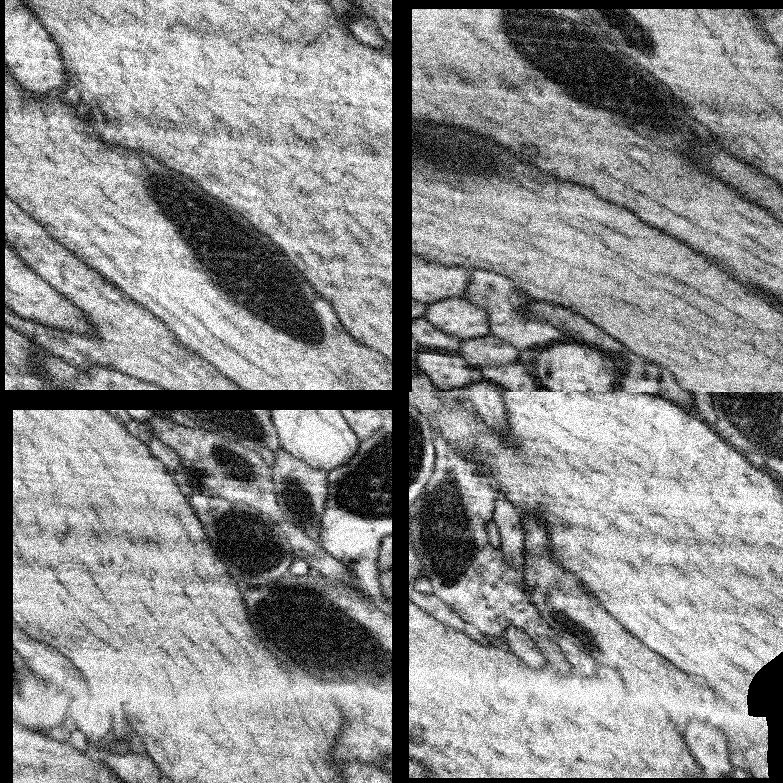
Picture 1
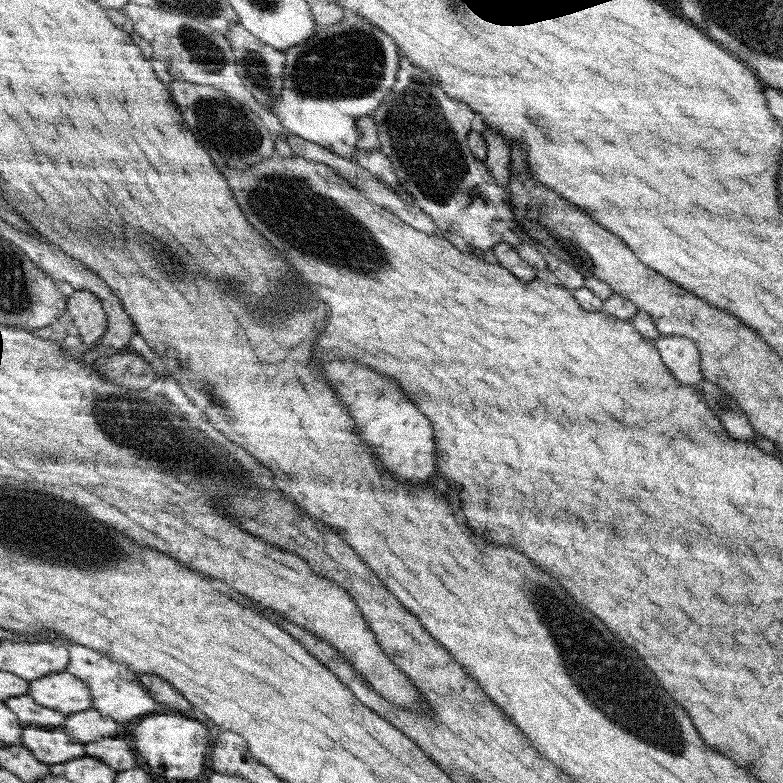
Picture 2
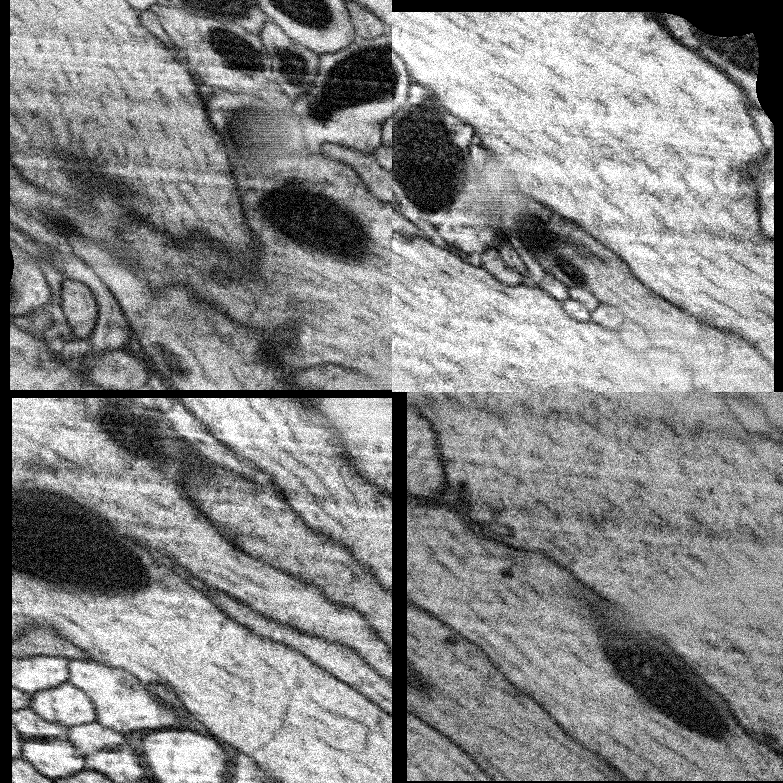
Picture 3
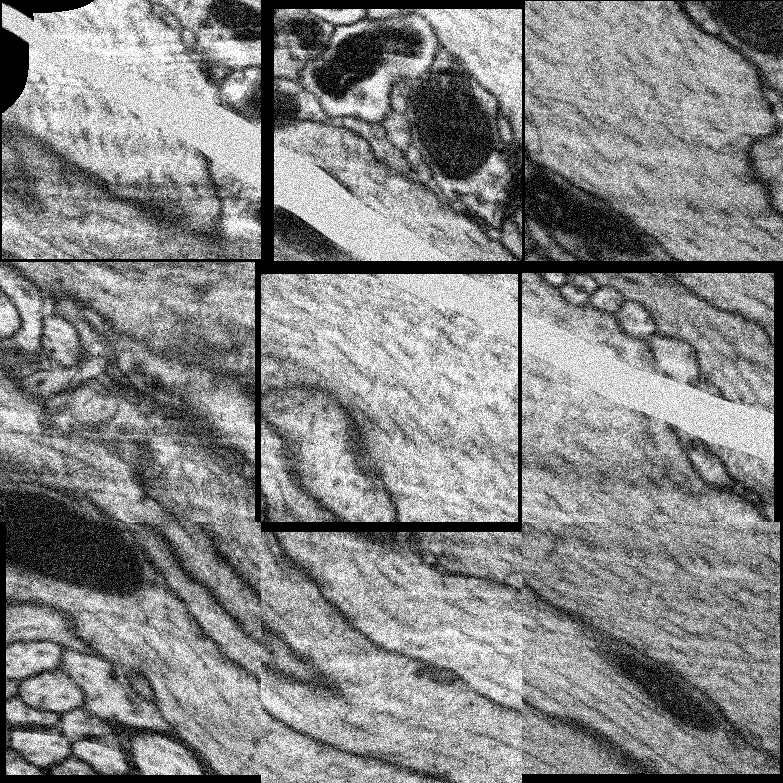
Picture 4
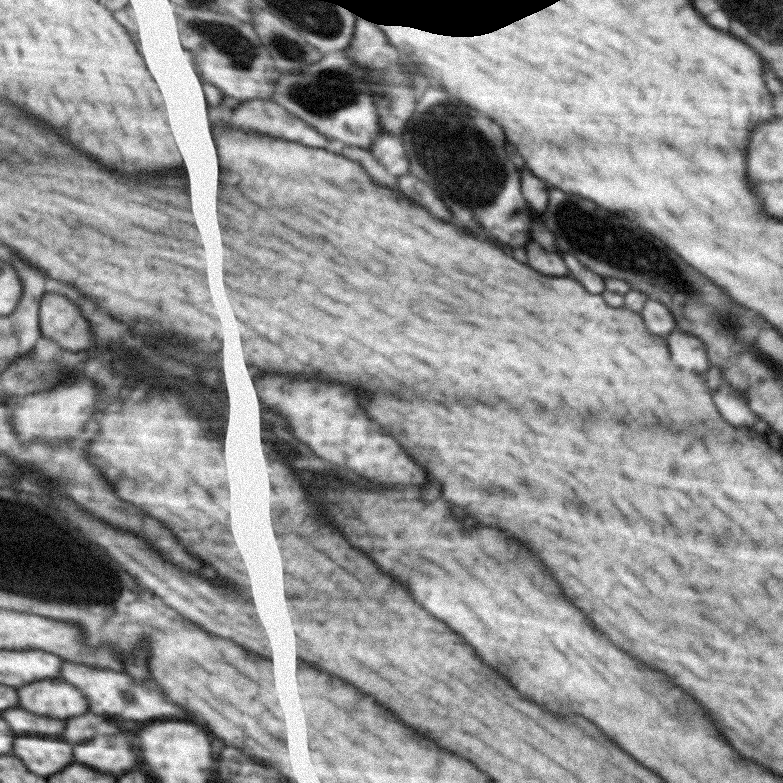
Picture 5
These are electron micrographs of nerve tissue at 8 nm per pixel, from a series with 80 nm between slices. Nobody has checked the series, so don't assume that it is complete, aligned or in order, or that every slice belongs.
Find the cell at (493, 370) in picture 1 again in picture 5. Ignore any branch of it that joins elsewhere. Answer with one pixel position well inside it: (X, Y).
(111, 755)

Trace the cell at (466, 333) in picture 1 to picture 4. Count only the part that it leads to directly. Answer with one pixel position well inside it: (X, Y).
(55, 692)

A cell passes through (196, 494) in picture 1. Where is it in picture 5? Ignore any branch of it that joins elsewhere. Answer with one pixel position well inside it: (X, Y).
(262, 115)

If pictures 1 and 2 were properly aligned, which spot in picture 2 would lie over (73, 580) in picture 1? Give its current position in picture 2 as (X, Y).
(70, 174)

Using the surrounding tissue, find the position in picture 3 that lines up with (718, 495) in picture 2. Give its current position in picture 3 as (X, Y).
(745, 489)

